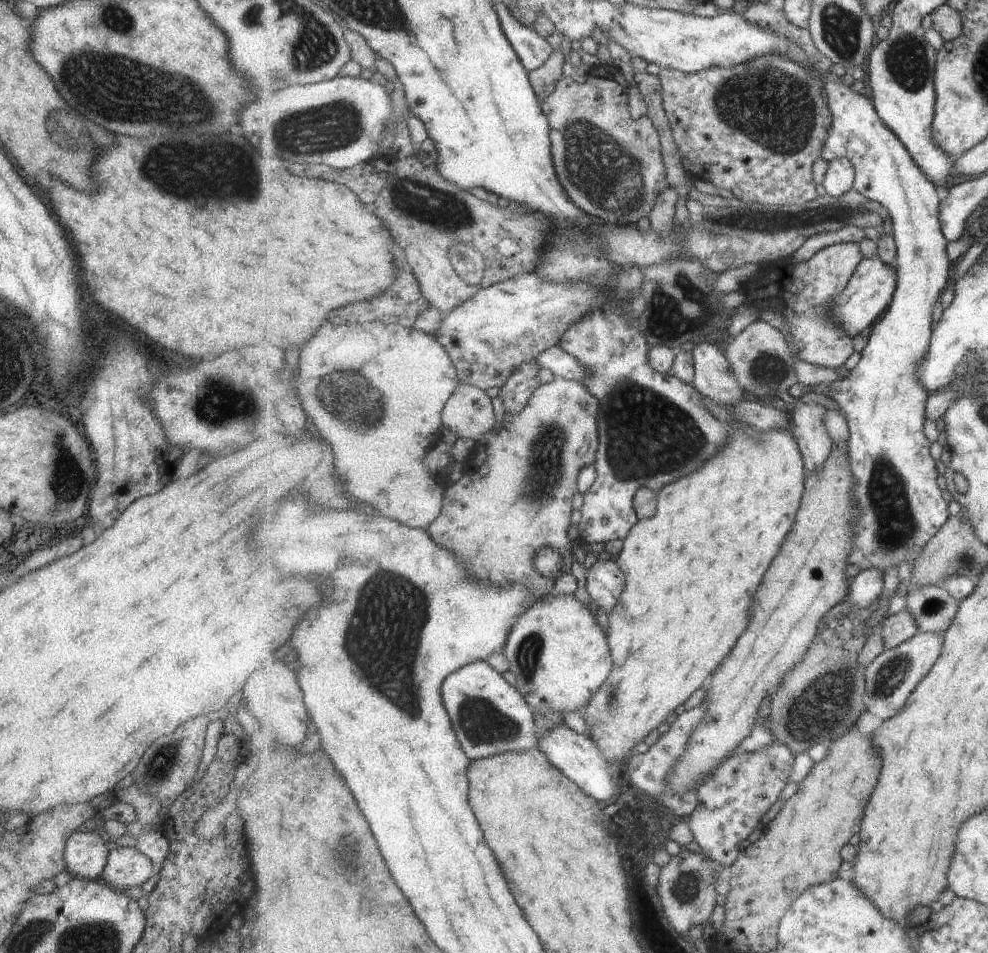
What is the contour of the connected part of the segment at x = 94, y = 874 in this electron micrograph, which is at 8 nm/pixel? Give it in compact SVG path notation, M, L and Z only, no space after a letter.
M75 829L65 842L63 860L65 869L73 877L93 881L99 879L110 851L106 842L94 831Z

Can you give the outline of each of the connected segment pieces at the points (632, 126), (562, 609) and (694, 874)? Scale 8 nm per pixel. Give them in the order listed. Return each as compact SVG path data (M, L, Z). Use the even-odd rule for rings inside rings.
M602 71L588 72L584 84L577 84L574 75L568 74L557 83L549 96L539 100L551 126L551 150L557 178L561 174L561 182L565 182L565 192L569 198L583 212L611 226L634 226L639 220L648 219L655 210L657 198L670 188L667 169L660 132L647 114L638 120L631 118L629 96L623 84L608 78Z
M551 596L545 602L529 608L515 624L505 646L505 656L511 662L511 673L516 678L514 685L535 713L545 714L547 710L561 712L583 712L593 700L597 690L607 681L613 671L612 650L608 636L601 630L591 610L575 596Z
M687 849L673 856L669 864L663 866L657 890L667 918L681 934L687 934L691 926L710 925L713 912L721 901L716 887L717 880L720 877L730 877L730 870L703 853L695 854Z

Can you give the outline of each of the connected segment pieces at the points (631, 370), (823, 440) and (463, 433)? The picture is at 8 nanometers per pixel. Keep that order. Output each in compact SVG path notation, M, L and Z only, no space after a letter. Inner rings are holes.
M609 308L595 310L587 318L573 324L563 340L561 348L573 354L589 372L583 380L587 390L599 400L600 448L594 464L596 481L583 495L584 505L580 510L581 519L578 524L578 538L581 545L606 544L613 540L625 541L627 534L638 522L634 501L639 490L645 486L657 492L671 482L677 482L695 470L699 470L705 462L715 458L729 442L729 428L717 420L711 410L705 406L701 394L693 385L685 384L673 376L661 374L649 366L650 345L645 336L635 328L634 322L623 316L626 308Z
M799 403L790 410L793 434L799 442L808 474L823 470L833 449L833 440L825 424L825 408L821 404Z
M462 381L457 386L457 390L449 400L448 405L445 406L442 419L444 427L458 437L459 443L473 443L491 432L497 424L491 398L483 390Z

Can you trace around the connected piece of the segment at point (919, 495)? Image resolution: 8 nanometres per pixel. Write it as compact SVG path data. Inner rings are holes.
M827 70L827 72L821 72L821 74L823 74L821 82L825 84L829 110L832 110L833 114L833 124L831 124L829 138L827 138L827 142L825 142L825 148L823 148L823 154L821 154L821 156L828 162L835 160L835 158L849 158L856 174L854 189L863 194L865 198L881 204L883 208L887 208L890 218L892 219L892 234L897 246L896 275L898 276L898 286L889 309L877 321L877 324L875 324L872 335L869 337L866 347L861 352L862 359L850 372L850 375L847 378L841 378L841 380L838 380L837 382L827 384L827 388L831 392L830 398L835 400L838 406L844 410L843 412L848 419L850 428L850 440L848 442L849 464L851 464L851 472L853 472L853 476L855 476L855 480L857 480L857 488L855 488L855 492L853 492L853 494L855 494L855 500L853 500L853 502L855 502L855 504L857 504L857 508L861 510L859 524L857 524L857 528L855 528L855 548L853 548L853 552L849 554L849 565L855 565L859 570L859 573L863 572L863 570L869 570L869 568L879 568L879 570L883 572L883 578L889 574L889 568L897 568L897 572L903 577L905 572L907 575L910 575L910 570L913 568L913 564L917 562L917 558L921 556L923 548L925 548L925 546L927 546L927 544L936 537L936 535L941 531L941 528L945 526L951 517L951 515L949 515L949 504L947 504L947 500L943 498L943 492L941 492L943 489L943 469L940 464L934 460L934 456L930 451L931 442L929 442L929 438L925 436L924 432L926 424L925 402L927 402L929 393L925 390L925 386L921 384L917 370L921 368L921 362L927 358L927 352L929 352L929 344L931 343L933 333L932 326L934 326L933 310L935 310L935 304L940 300L943 290L945 291L947 284L949 284L949 279L951 278L949 277L949 274L951 274L954 262L949 261L947 250L945 250L945 248L947 248L948 239L945 238L941 227L940 204L942 196L938 192L937 187L933 182L929 182L928 176L914 162L912 155L907 151L903 142L901 142L901 140L893 133L893 130L890 130L883 123L883 120L877 113L874 103L864 96L863 92L855 94L855 92L850 88L851 85L845 84L845 82L840 79L841 76L833 74L830 70Z

